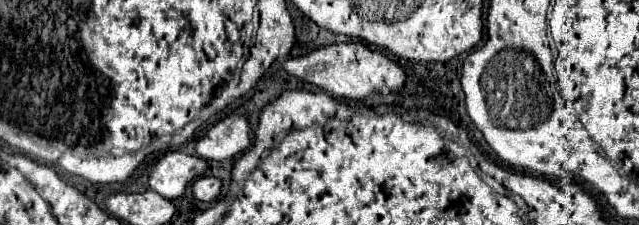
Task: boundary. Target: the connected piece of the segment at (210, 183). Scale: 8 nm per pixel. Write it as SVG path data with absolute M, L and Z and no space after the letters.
M199 178L193 184L193 194L199 200L213 202L221 194L221 180L219 178Z

